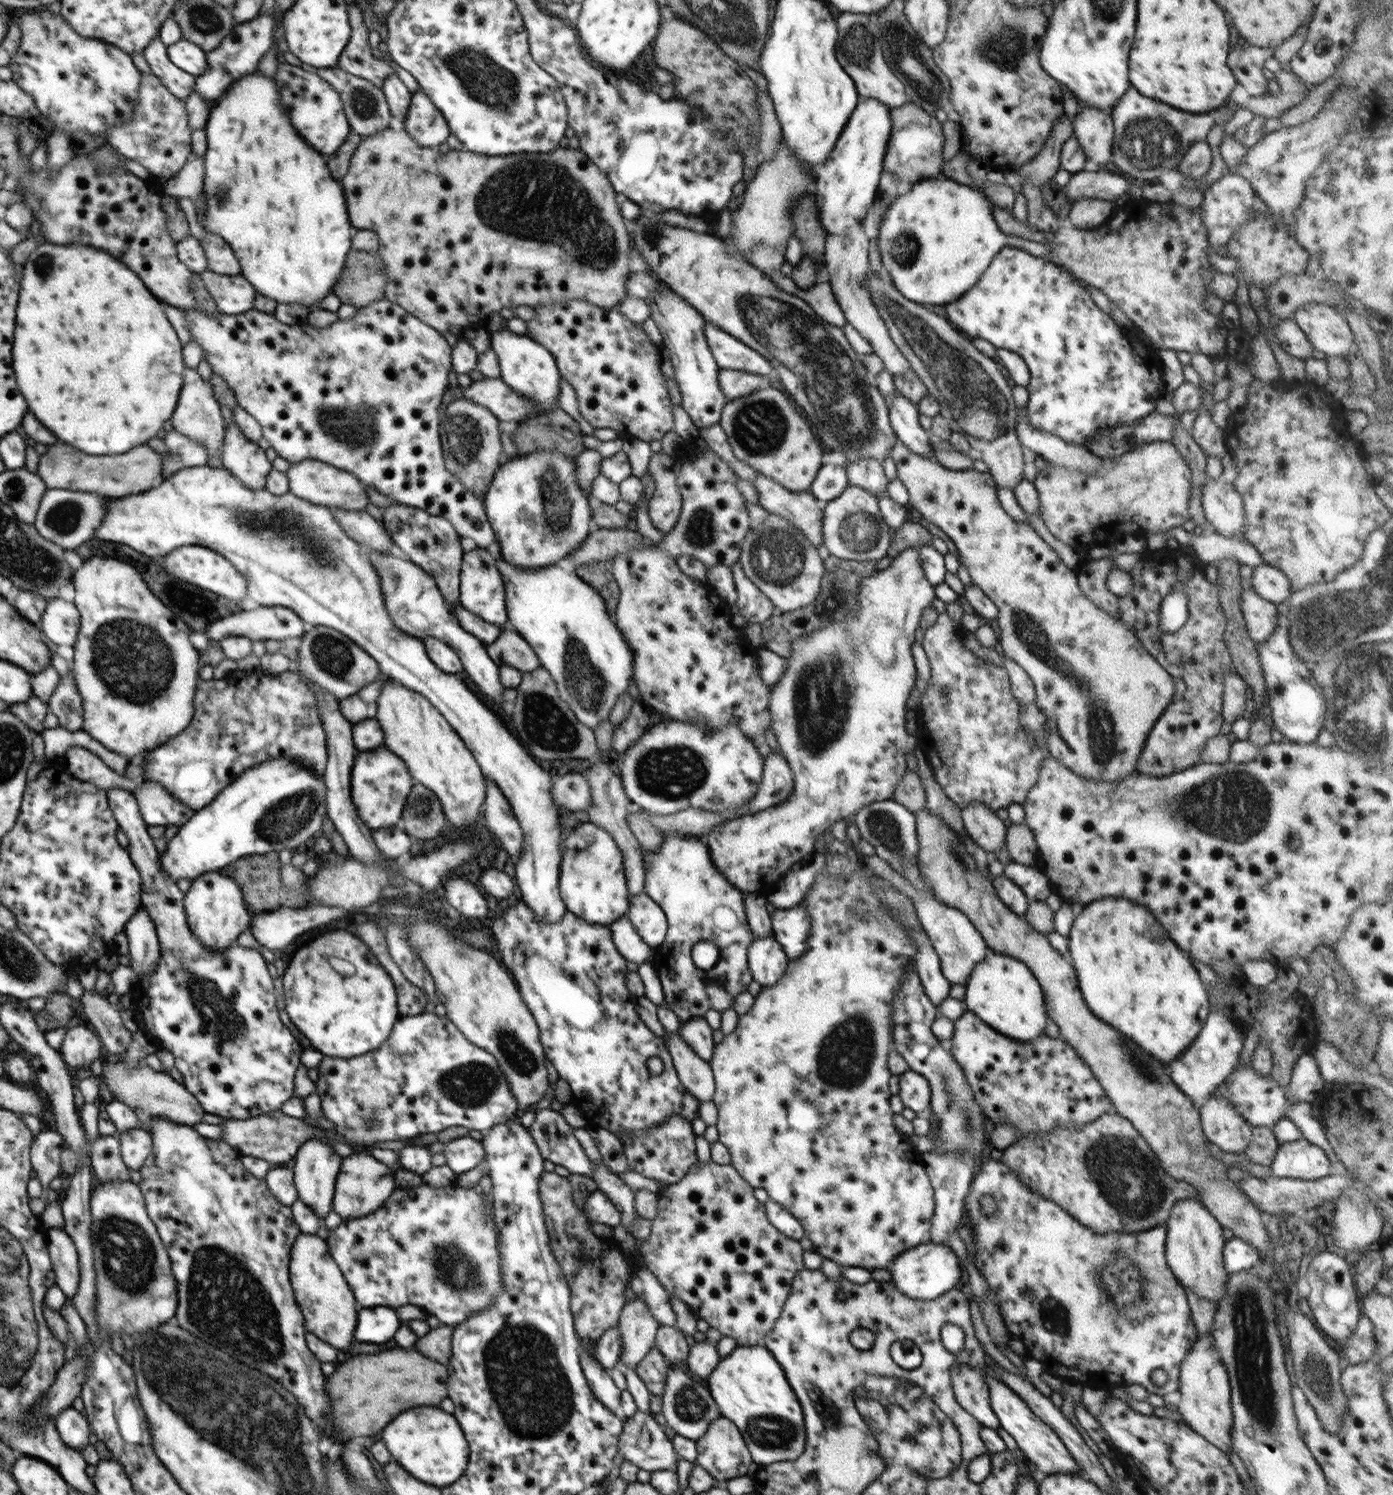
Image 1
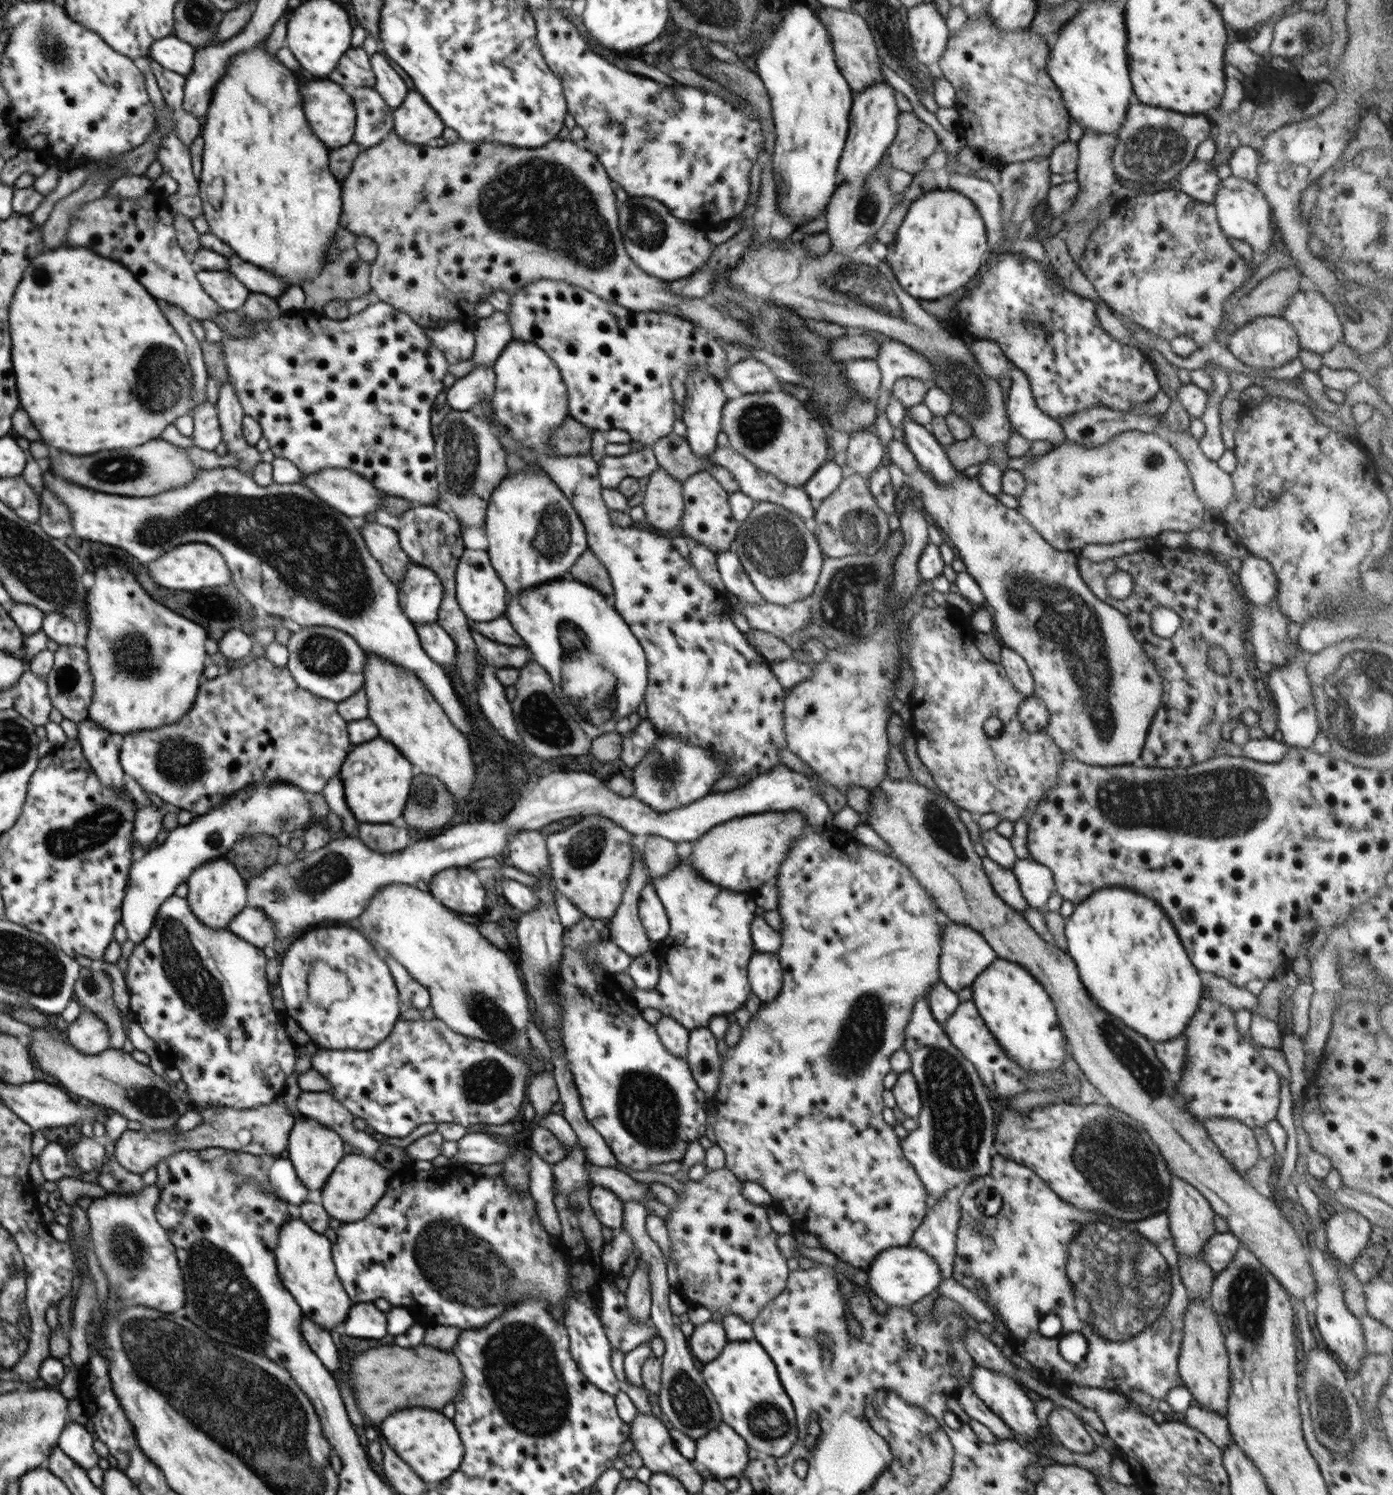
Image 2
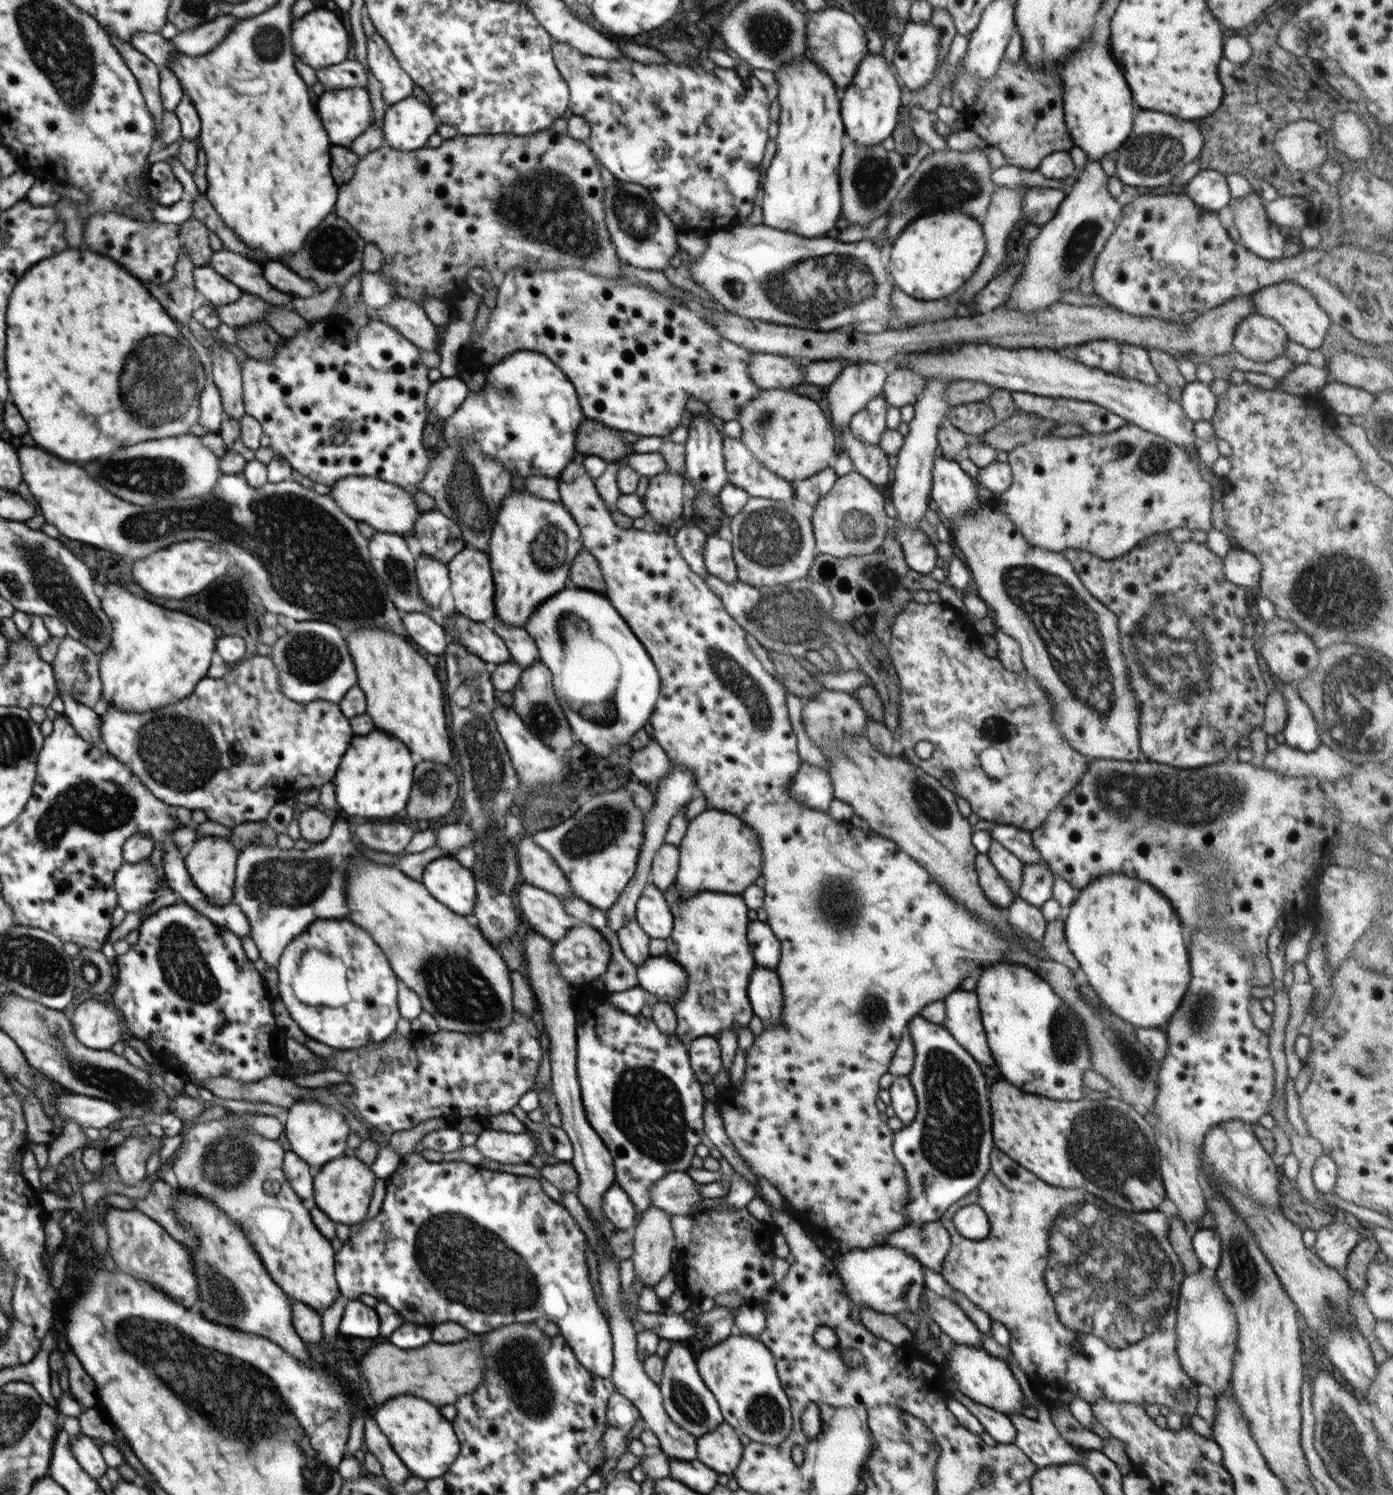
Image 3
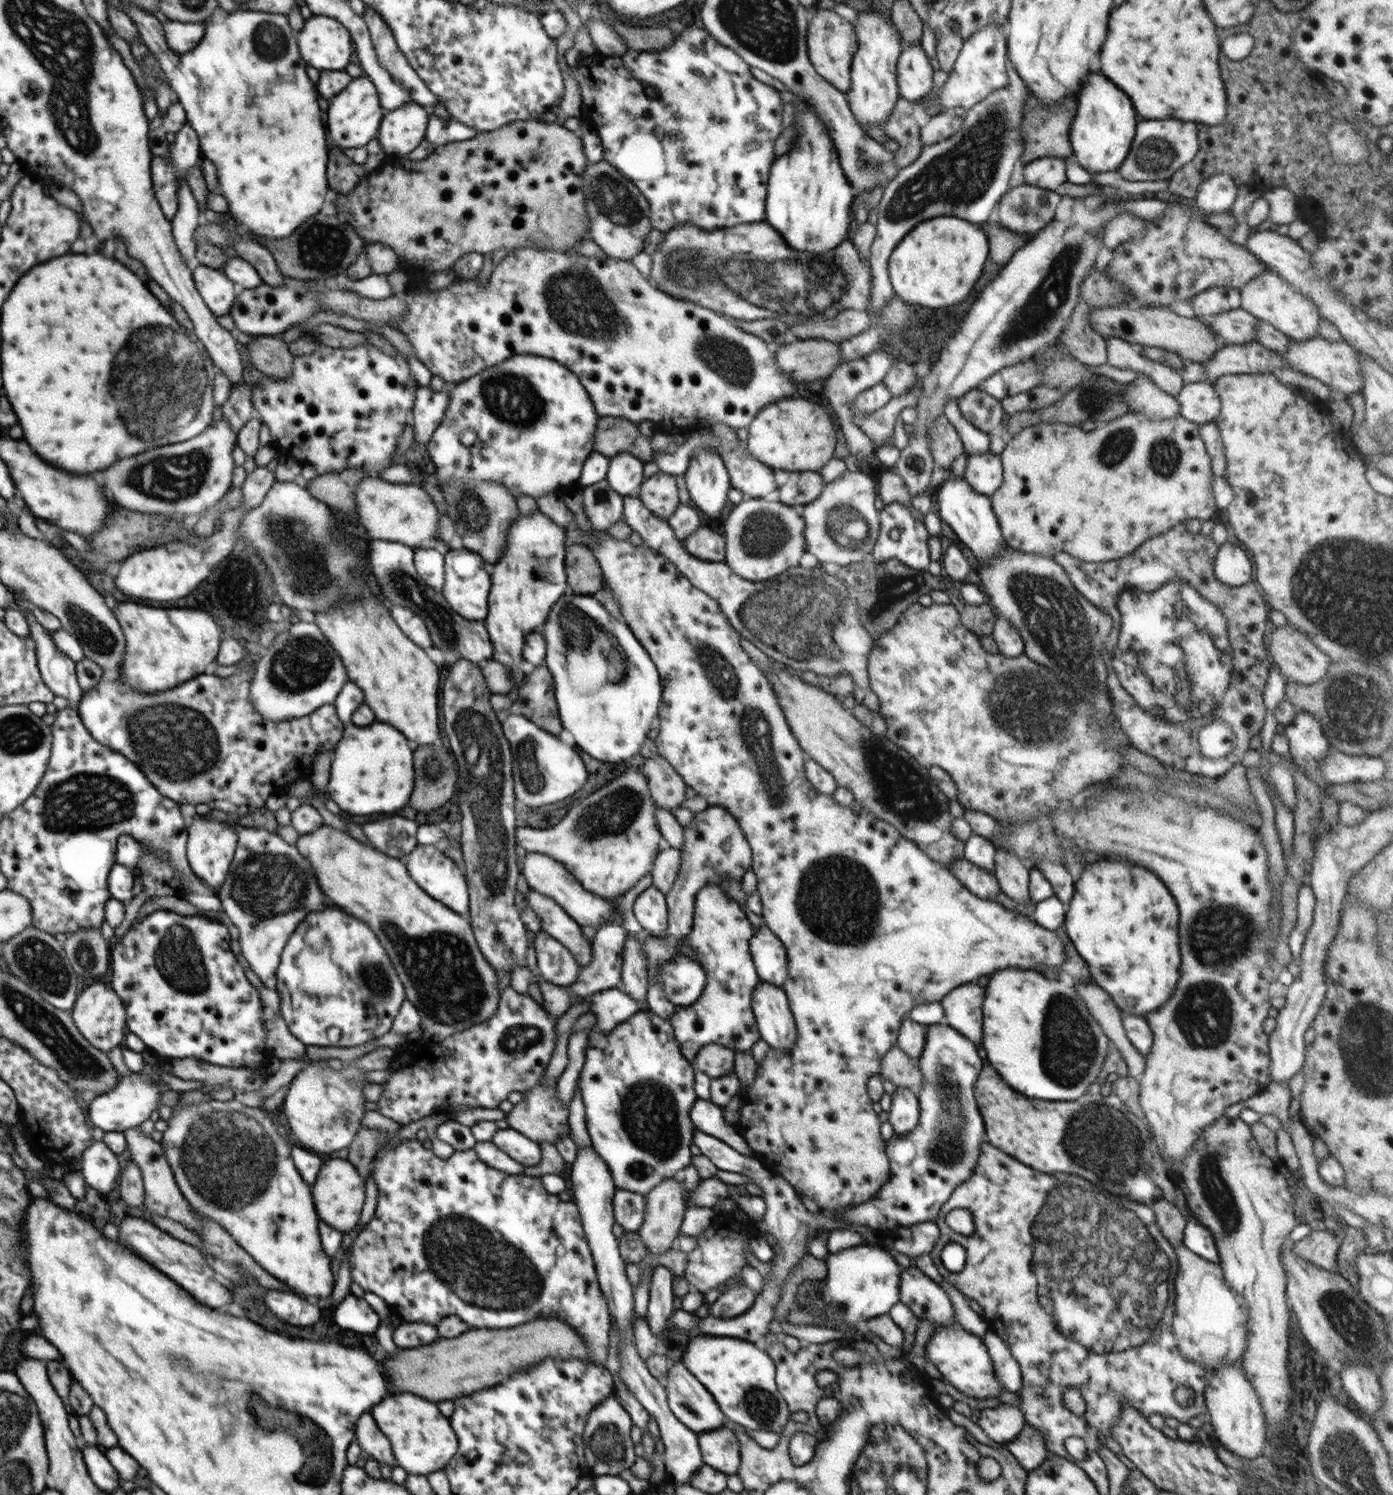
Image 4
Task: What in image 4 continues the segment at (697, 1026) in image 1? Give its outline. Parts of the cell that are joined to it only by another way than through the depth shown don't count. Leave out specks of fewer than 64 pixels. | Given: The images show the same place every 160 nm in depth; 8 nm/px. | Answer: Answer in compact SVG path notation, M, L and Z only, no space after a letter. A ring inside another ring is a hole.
M707 1044L698 1050L693 1064L696 1070L704 1072L704 1074L707 1074L711 1079L713 1079L719 1077L720 1075L724 1076L724 1074L730 1071L734 1073L735 1053L736 1051L719 1044Z

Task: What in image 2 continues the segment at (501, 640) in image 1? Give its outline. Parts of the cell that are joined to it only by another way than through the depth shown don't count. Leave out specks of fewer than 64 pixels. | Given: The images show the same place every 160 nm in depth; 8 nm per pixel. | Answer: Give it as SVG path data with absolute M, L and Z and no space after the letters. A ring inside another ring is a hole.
M477 630L471 631L471 637L478 645L478 652L488 665L500 667L510 667L521 669L531 660L529 649L527 647L517 647L510 645L502 645L494 642L490 638L486 638Z

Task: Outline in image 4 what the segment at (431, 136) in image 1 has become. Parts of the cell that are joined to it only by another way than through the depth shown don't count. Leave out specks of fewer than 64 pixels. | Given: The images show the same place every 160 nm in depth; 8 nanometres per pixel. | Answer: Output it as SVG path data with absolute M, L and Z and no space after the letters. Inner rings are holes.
M410 101L382 117L378 140L388 157L407 156L427 133L430 109Z

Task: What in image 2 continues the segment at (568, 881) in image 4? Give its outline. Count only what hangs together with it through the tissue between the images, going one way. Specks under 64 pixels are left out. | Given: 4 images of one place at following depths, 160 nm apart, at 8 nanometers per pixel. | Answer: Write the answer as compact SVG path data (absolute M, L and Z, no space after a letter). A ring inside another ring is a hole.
M542 831L518 832L508 841L506 862L538 877L550 877L549 852L547 851L546 834Z

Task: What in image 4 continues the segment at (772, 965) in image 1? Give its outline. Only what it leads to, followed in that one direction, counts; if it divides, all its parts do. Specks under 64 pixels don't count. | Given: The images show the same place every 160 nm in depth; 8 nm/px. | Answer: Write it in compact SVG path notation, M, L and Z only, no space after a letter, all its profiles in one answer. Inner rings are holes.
M760 980L752 996L751 1007L760 1036L778 1052L791 1052L798 1036L787 994L780 987Z

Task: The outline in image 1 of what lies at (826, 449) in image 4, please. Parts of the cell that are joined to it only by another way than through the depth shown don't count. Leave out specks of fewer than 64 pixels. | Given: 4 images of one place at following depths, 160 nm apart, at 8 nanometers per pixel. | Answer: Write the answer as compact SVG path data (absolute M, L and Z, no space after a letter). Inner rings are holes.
M768 387L726 403L719 420L734 456L787 490L808 492L822 466L823 448L780 390Z

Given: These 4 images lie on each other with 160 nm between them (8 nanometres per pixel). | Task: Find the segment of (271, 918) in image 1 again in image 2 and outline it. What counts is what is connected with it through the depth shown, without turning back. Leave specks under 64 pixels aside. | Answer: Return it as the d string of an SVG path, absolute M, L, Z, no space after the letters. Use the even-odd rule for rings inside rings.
M244 907L227 930L261 949L277 939L275 922L262 909L254 907Z

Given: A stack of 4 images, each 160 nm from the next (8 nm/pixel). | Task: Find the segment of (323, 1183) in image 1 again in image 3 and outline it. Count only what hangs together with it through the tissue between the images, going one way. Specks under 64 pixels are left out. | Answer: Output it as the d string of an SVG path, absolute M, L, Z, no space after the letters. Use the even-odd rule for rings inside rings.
M309 1095L303 1096L287 1109L283 1116L283 1123L290 1142L290 1150L297 1153L300 1161L306 1162L314 1172L344 1155L344 1149L347 1147L346 1138L350 1130L344 1115L335 1108L326 1106Z

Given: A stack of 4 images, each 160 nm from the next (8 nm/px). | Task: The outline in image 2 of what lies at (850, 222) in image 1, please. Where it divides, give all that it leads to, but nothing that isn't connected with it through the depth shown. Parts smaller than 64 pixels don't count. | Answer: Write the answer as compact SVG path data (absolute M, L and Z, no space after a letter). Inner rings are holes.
M887 81L877 82L862 92L853 95L853 105L849 114L849 131L838 163L837 187L847 180L864 184L865 178L876 168L884 152L897 135L897 118L900 110L895 99L896 90Z

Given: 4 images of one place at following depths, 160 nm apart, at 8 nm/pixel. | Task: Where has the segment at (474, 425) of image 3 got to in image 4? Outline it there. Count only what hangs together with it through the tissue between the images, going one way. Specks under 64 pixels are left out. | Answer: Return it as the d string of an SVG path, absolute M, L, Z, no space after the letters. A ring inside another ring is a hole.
M520 354L507 358L504 362L500 362L500 364L485 368L482 372L468 379L464 379L453 387L444 418L440 421L438 428L434 431L431 439L426 444L427 452L435 465L438 485L456 482L455 480L459 480L458 482L481 480L480 482L498 482L498 484L506 486L506 488L510 490L510 494L514 495L515 498L528 495L537 500L537 498L542 495L563 495L565 492L568 492L578 485L577 480L580 478L584 461L588 458L588 455L594 451L594 437L599 418L600 416L595 411L594 403L591 401L584 385L571 370L568 370L568 368L551 358L544 358L532 354Z

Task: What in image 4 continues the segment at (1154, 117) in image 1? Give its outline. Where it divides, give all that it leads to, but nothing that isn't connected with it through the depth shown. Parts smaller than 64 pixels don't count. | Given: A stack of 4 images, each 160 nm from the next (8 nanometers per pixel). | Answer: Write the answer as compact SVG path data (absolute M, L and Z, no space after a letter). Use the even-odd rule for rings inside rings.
M1144 120L1136 126L1130 150L1124 162L1117 168L1122 178L1132 182L1150 182L1167 179L1185 164L1188 164L1198 152L1198 124L1195 122L1180 122L1180 120Z

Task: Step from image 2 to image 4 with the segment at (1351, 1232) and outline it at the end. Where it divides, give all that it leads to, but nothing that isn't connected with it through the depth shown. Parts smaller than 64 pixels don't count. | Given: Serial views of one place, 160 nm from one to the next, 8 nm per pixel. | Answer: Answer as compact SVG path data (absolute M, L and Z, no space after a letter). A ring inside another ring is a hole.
M1334 1230L1312 1231L1306 1238L1294 1243L1293 1251L1308 1262L1321 1269L1336 1270L1336 1254L1340 1240L1335 1238Z

